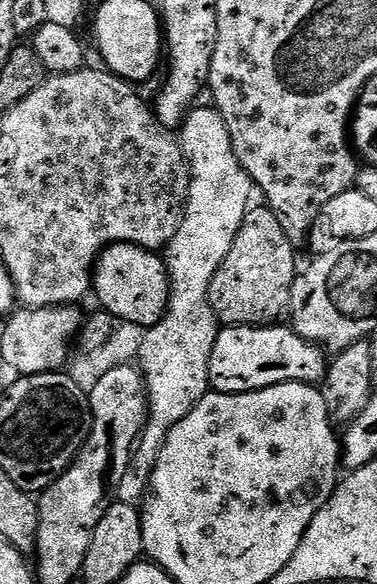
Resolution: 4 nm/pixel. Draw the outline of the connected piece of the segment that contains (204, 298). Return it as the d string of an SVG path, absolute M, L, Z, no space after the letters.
M212 105L200 106L190 109L179 127L181 151L189 163L189 195L179 232L163 250L169 269L169 306L165 315L144 331L145 339L137 350L149 393L149 419L115 492L116 501L132 506L148 494L153 469L171 428L193 411L204 394L210 393L211 348L215 348L219 323L209 303L209 285L219 272L219 264L227 260L227 252L231 252L231 244L235 244L245 213L254 201L253 181L235 156L223 116Z

